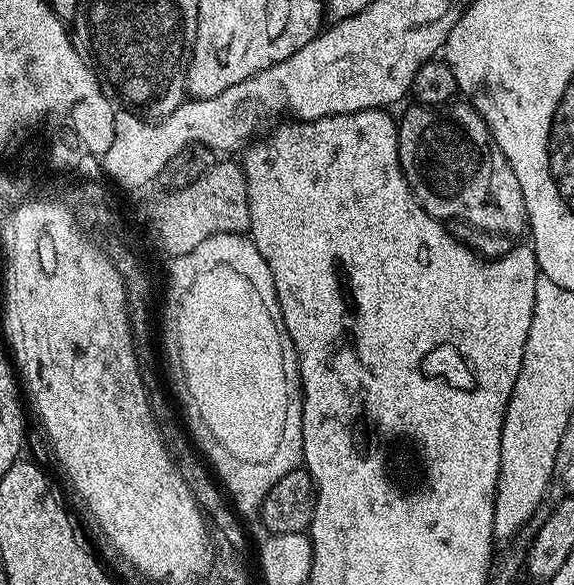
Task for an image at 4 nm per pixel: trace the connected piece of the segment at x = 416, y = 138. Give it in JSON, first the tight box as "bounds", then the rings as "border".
{"bounds":[397,99,528,233],"border":[[[455,99],[448,104],[442,104],[438,107],[411,103],[411,106],[404,111],[403,118],[401,116],[398,118],[397,124],[399,126],[399,165],[403,168],[403,174],[413,191],[416,201],[419,202],[420,207],[430,217],[435,217],[438,221],[444,223],[468,221],[473,228],[484,229],[487,233],[519,233],[522,229],[524,232],[528,228],[525,195],[521,195],[521,183],[517,183],[517,175],[513,175],[513,167],[509,167],[509,159],[505,159],[501,147],[497,147],[497,143],[485,123],[485,119],[466,100]]]}

